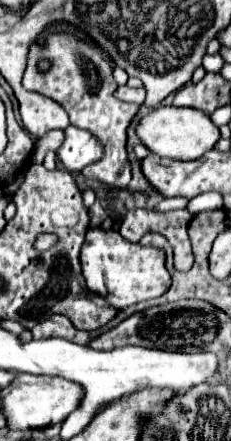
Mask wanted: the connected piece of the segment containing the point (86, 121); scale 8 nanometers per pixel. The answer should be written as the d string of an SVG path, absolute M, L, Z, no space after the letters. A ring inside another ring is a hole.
M66 28L62 32L52 32L44 46L34 44L28 54L28 68L24 72L22 84L28 90L38 90L40 94L56 100L64 106L70 116L70 124L82 130L88 130L104 148L102 160L88 164L82 174L86 178L98 180L102 186L116 190L128 186L132 174L126 156L126 128L132 116L138 110L138 104L122 102L112 96L116 90L116 82L112 78L112 60L92 42L82 40L76 30ZM48 60L50 68L46 72L38 70L38 62Z

